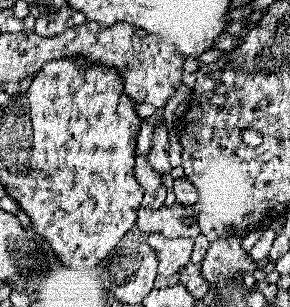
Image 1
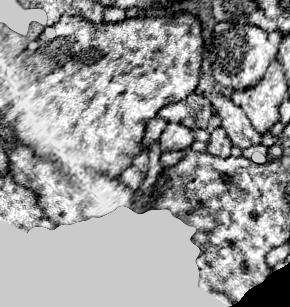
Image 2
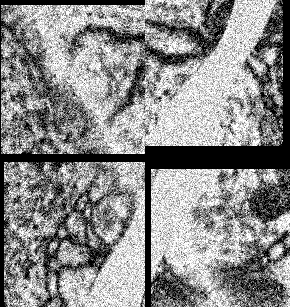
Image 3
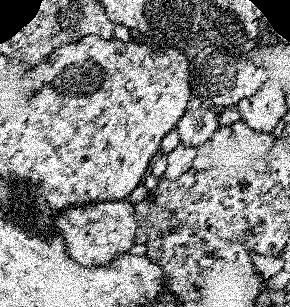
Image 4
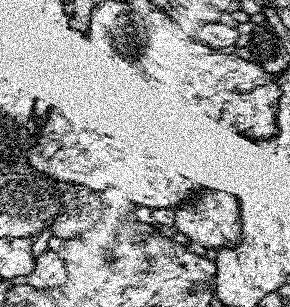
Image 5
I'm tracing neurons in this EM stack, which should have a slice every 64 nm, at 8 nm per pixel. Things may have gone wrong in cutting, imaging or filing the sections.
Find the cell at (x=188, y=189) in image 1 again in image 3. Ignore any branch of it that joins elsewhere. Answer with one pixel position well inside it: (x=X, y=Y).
(x=76, y=226)

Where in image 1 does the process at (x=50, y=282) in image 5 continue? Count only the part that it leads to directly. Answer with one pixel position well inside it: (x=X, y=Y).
(x=179, y=222)

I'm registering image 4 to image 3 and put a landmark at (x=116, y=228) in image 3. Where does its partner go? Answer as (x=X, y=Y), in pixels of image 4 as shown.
(x=195, y=115)

